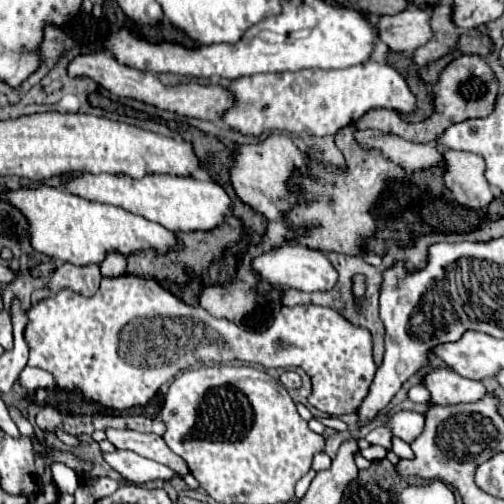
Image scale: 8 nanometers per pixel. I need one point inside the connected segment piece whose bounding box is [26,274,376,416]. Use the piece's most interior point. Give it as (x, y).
(118, 347)

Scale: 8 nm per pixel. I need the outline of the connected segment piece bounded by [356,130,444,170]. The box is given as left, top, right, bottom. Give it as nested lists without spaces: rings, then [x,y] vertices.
[[[358,130],[356,140],[366,148],[378,148],[388,160],[406,170],[426,170],[444,162],[442,152],[434,144],[416,144],[394,134],[374,138],[368,130]]]

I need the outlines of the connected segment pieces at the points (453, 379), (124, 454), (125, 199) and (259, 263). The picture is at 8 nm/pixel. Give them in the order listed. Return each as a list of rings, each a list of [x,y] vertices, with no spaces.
[[[436,368],[424,378],[424,386],[432,394],[432,404],[452,406],[460,402],[476,402],[486,396],[486,388],[478,380],[464,378],[448,368]]]
[[[116,450],[110,454],[102,454],[106,464],[116,470],[124,482],[128,484],[144,484],[152,480],[170,480],[175,477],[170,468],[162,468],[162,464],[154,464],[154,460],[146,460],[130,450]]]
[[[80,174],[80,176],[74,176],[68,180],[66,190],[76,196],[82,196],[86,200],[92,200],[92,202],[102,202],[102,204],[124,208],[146,220],[154,220],[174,232],[196,232],[196,230],[208,232],[208,230],[218,228],[224,222],[224,218],[228,214],[232,214],[232,200],[224,192],[224,188],[216,182],[206,182],[206,180],[196,180],[196,178],[178,180],[178,176],[144,176],[142,180],[130,180],[126,176],[110,176],[110,174]]]
[[[286,244],[286,248],[278,248],[278,252],[262,254],[260,258],[254,260],[252,266],[262,276],[262,280],[270,284],[286,284],[286,288],[296,288],[304,292],[326,292],[334,288],[338,282],[338,272],[332,266],[332,262],[328,260],[328,256],[304,244],[296,244],[296,246]]]

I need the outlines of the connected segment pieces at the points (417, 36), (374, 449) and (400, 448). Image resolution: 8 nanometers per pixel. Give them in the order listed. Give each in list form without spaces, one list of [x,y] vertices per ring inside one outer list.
[[[408,8],[398,16],[378,18],[380,40],[384,40],[392,52],[414,54],[420,46],[432,40],[430,12],[420,8]]]
[[[370,446],[370,448],[362,450],[362,456],[364,456],[366,460],[370,460],[370,462],[384,460],[384,458],[386,458],[386,454],[388,454],[388,450],[386,450],[386,448],[380,448],[380,446]]]
[[[394,438],[392,440],[392,452],[398,456],[398,458],[406,458],[406,460],[412,460],[412,456],[414,456],[414,452],[412,452],[412,448],[406,444],[406,442],[402,442],[402,440],[398,440],[398,438]]]

